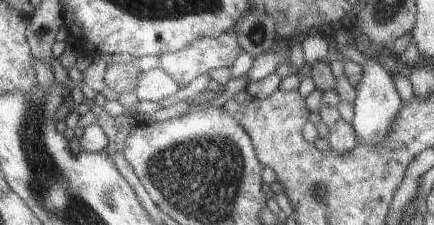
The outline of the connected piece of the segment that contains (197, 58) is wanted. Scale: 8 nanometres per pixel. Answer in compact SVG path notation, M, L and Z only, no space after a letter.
M230 29L218 37L203 37L194 43L185 45L178 51L160 53L155 56L159 63L156 68L168 74L178 84L179 88L185 88L196 76L204 72L208 72L214 68L230 68L237 56L239 56L240 51L234 32Z

